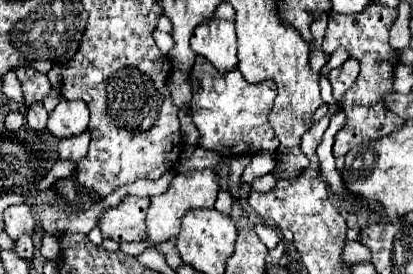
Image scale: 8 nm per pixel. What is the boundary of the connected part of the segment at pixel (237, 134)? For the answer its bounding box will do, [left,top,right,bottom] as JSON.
[190,57,278,157]

